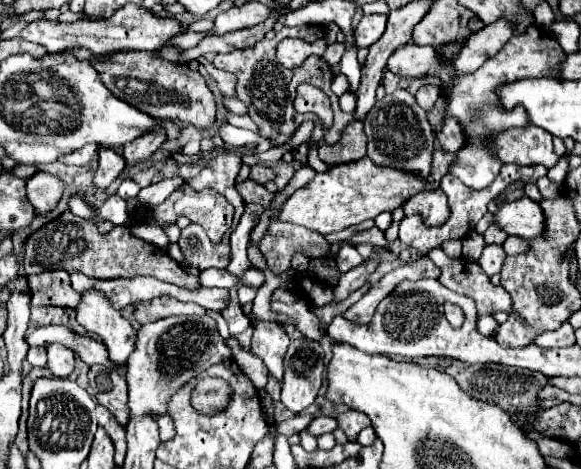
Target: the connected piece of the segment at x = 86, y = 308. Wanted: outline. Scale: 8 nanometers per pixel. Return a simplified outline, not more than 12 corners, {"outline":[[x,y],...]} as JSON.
{"outline":[[85,292],[77,322],[125,370],[137,330],[103,292]]}

